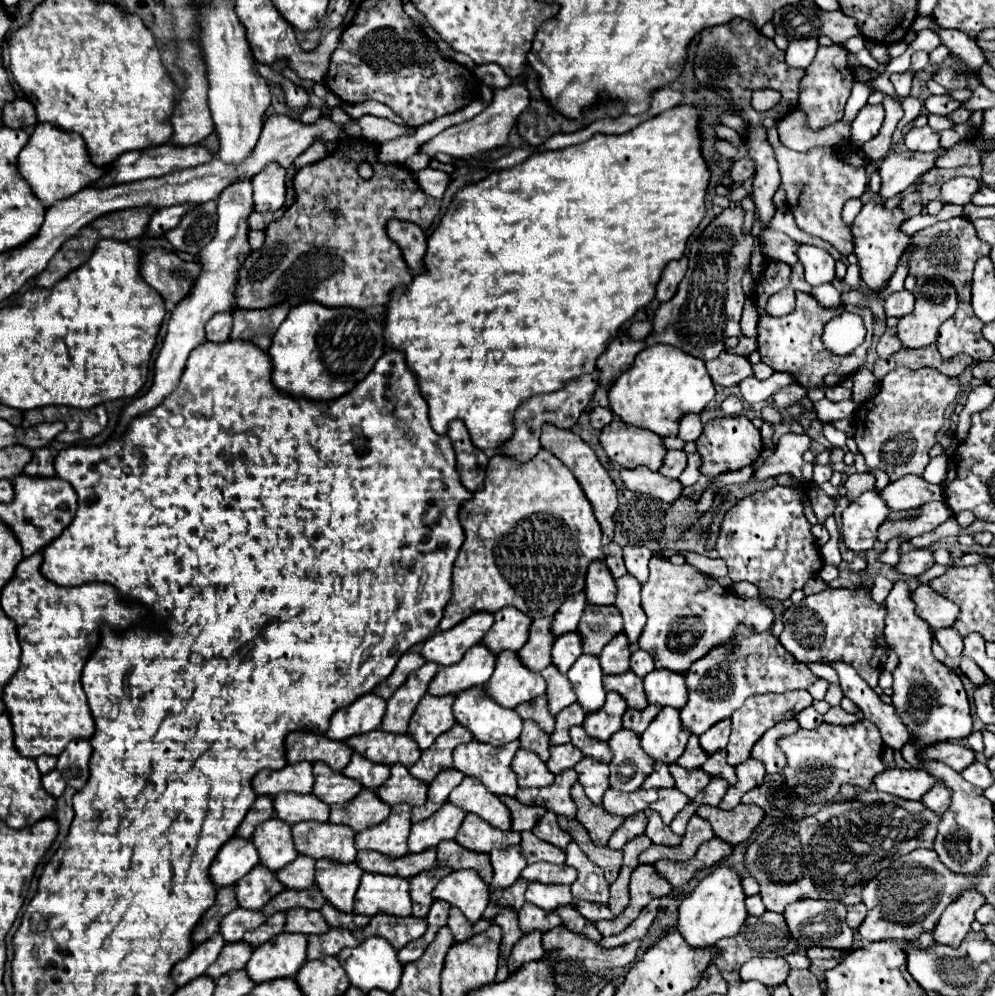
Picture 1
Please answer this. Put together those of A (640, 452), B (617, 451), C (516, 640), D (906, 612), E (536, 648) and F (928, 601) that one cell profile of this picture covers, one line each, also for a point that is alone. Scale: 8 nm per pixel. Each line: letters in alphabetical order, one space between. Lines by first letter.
A B
C
D
E
F

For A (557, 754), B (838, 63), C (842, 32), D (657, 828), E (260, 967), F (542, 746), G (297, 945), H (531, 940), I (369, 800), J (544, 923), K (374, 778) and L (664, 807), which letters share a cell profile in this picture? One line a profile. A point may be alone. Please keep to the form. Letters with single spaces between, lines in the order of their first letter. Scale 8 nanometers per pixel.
A
B
C
D
E G
F
H
I
J
K
L

